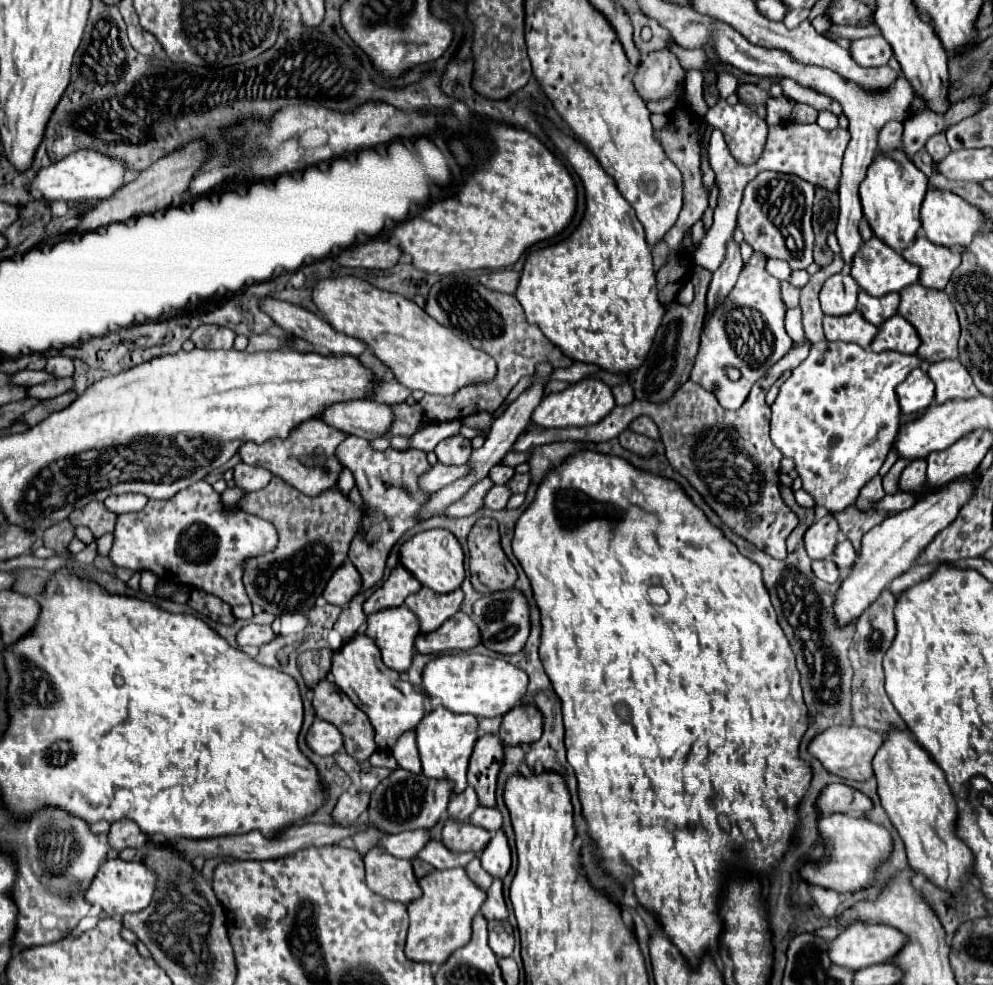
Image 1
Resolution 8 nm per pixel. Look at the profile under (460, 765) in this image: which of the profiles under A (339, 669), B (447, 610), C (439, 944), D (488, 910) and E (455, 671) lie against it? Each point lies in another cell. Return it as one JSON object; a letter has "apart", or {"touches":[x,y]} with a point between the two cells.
{"A":{"touches":[419,722]},"B":"apart","C":"apart","D":"apart","E":{"touches":[457,713]}}

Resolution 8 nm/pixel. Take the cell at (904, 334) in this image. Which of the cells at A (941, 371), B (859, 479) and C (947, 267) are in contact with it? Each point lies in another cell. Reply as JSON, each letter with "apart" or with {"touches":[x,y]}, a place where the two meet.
{"A":"apart","B":{"touches":[892,350]},"C":"apart"}

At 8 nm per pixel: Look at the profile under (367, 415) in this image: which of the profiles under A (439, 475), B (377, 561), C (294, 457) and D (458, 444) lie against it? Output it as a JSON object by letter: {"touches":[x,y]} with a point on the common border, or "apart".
{"A":"apart","B":{"touches":[358,436]},"C":{"touches":[332,426]},"D":"apart"}

